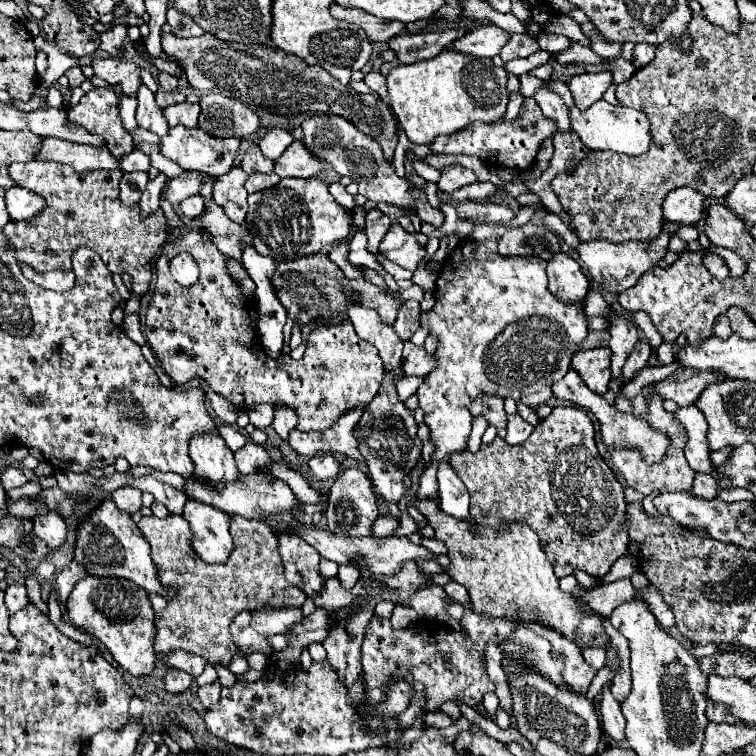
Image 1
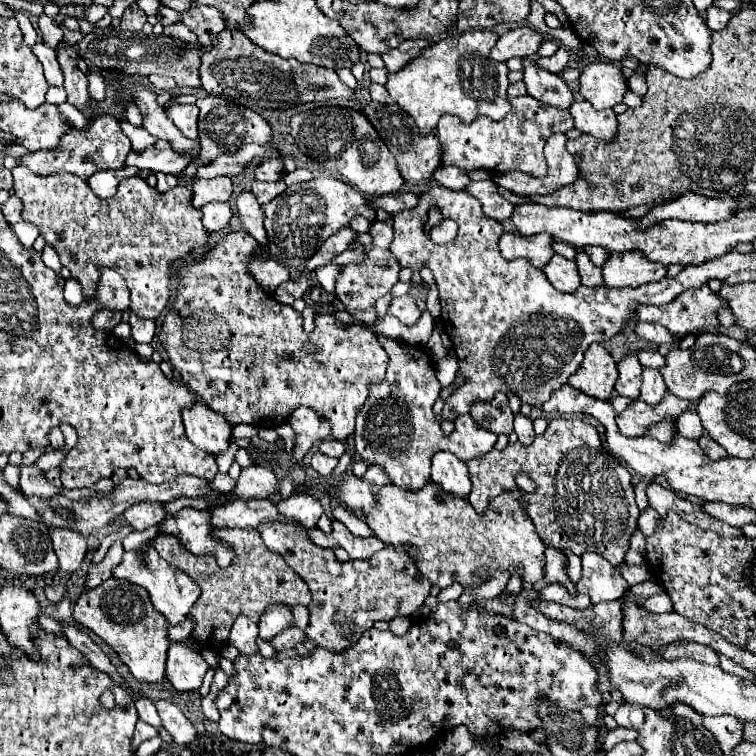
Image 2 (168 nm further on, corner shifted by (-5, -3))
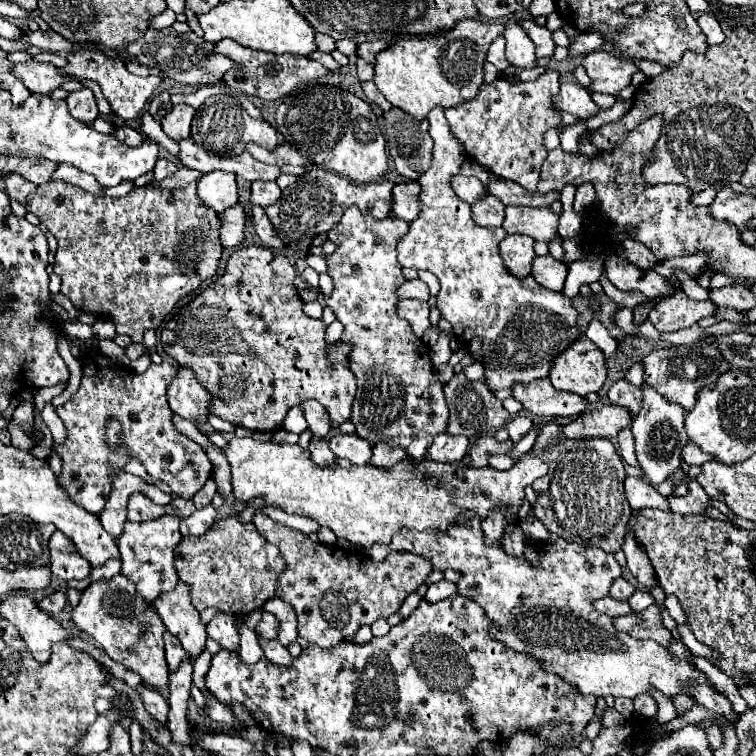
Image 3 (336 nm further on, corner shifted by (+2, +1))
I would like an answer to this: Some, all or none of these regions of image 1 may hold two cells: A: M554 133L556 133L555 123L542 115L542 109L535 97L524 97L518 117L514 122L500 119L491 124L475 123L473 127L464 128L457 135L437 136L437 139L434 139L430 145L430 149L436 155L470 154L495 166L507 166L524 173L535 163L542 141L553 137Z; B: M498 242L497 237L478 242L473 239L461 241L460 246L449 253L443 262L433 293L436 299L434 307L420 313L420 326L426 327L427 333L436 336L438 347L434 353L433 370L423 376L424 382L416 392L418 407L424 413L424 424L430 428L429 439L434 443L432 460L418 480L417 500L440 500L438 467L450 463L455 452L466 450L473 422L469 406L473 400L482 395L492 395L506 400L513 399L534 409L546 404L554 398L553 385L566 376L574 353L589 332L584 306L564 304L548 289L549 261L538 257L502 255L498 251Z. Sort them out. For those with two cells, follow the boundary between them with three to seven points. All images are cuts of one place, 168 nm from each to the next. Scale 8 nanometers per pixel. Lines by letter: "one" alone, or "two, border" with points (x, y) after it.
A: one
B: one

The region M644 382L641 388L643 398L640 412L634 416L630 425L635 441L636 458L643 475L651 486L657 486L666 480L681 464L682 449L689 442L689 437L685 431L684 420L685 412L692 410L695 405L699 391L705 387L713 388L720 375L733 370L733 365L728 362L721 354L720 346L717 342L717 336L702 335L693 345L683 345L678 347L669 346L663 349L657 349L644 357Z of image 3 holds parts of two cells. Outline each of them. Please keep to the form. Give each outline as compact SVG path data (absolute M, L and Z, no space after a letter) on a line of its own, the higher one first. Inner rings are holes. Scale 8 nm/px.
M702 335L693 345L669 346L657 349L644 357L644 382L661 393L666 400L679 404L685 412L692 410L699 391L705 387L713 388L720 375L733 370L733 365L721 354L717 336Z
M645 382L641 385L643 398L640 412L634 416L630 425L635 441L636 458L643 475L651 486L666 480L681 464L682 449L689 442L685 431L685 409L679 404L669 402L661 393Z

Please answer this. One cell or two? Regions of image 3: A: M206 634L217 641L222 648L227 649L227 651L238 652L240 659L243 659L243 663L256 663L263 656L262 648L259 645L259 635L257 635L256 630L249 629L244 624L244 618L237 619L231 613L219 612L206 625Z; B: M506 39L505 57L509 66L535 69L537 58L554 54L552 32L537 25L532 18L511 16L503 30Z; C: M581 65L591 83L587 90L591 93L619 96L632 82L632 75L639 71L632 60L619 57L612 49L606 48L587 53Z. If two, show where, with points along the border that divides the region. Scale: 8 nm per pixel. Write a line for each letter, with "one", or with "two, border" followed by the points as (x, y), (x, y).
A: two, border (238, 619), (239, 646), (236, 649), (237, 651)
B: two, border (520, 18), (518, 22), (531, 40), (537, 57)
C: one

